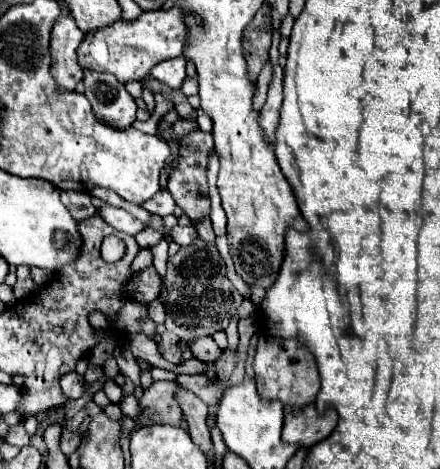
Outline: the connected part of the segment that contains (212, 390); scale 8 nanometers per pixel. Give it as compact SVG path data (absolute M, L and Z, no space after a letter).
M204 374L196 375L177 375L177 382L195 395L199 396L208 406L207 425L211 430L215 424L214 417L210 414L210 410L217 404L222 391L226 388L224 383L214 385L209 382Z

